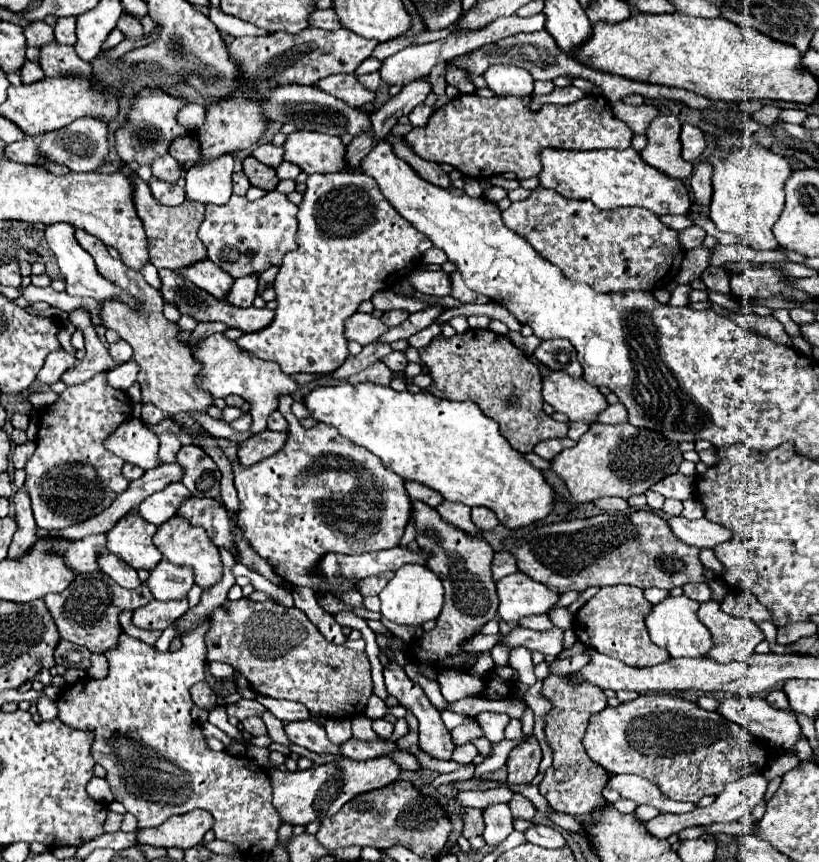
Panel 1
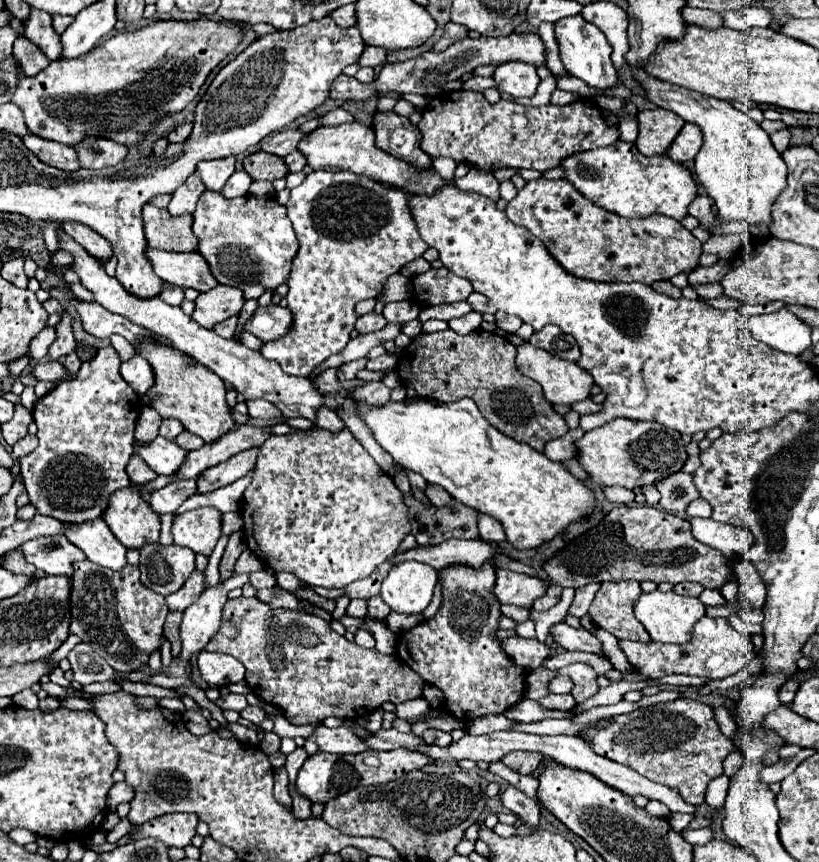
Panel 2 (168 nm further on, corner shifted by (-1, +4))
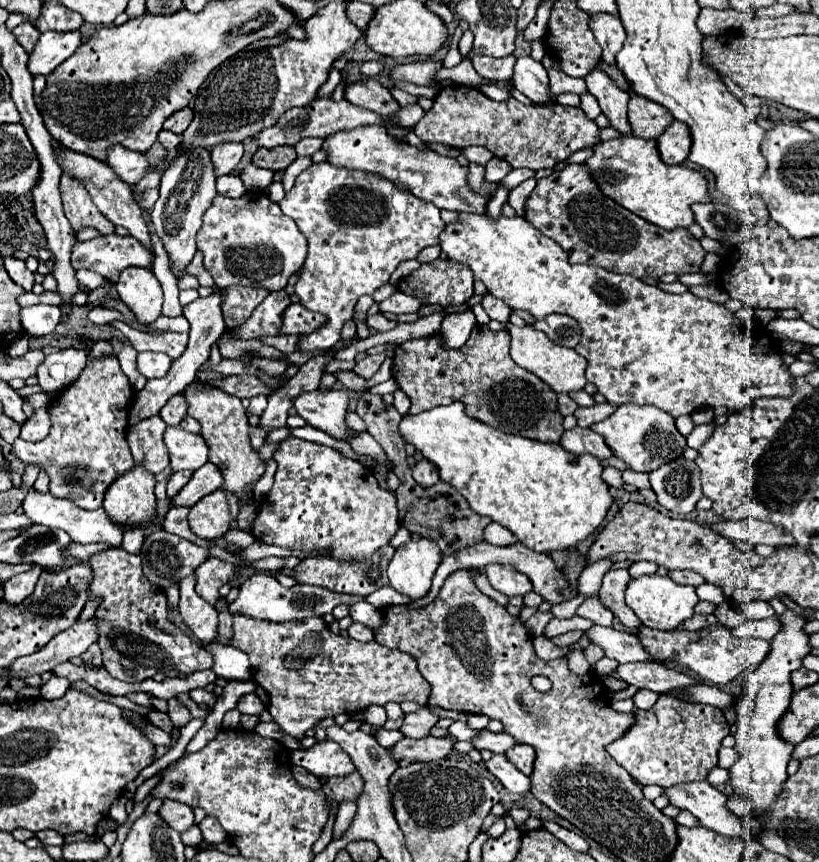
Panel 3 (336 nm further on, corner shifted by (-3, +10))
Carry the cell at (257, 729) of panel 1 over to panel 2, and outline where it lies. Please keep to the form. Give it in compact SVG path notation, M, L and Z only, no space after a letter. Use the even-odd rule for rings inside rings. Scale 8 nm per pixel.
M247 706L247 708L241 710L239 714L241 714L241 718L249 720L251 724L261 724L261 722L265 720L265 712L263 712L259 706Z

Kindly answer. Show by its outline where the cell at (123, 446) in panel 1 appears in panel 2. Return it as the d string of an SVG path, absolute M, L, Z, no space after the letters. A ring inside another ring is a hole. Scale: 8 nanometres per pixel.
M157 436L157 440L151 444L133 444L133 448L143 460L147 460L153 472L163 476L173 476L175 472L179 472L183 460L187 458L185 448L175 444L175 440L167 440L161 436Z

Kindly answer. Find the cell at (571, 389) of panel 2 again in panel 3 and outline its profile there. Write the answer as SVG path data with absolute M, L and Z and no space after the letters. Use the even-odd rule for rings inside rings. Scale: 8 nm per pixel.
M509 322L507 330L511 334L511 358L515 360L515 364L519 364L521 368L533 372L537 378L547 382L555 394L569 394L575 390L583 390L583 386L587 384L585 380L587 360L583 356L579 356L571 348L563 348L551 342L545 334L541 334L539 330L533 330L531 326L517 328Z

